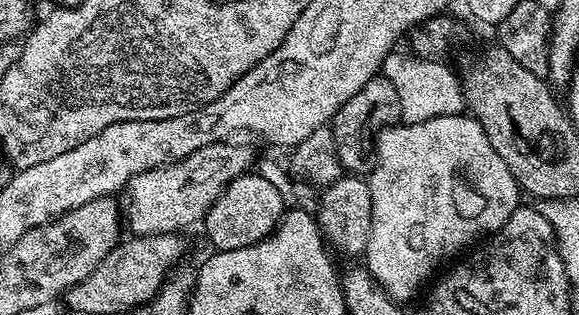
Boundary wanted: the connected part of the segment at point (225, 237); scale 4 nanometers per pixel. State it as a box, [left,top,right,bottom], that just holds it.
[204,174,287,252]

